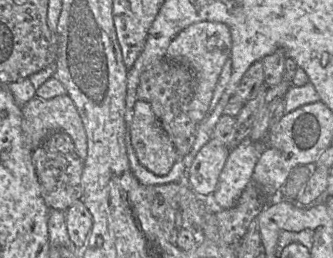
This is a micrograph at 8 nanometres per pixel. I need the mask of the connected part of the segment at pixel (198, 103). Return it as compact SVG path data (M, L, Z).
M196 22L181 32L171 41L165 58L187 64L194 73L195 88L188 106L187 114L195 123L203 120L210 107L213 93L225 62L230 58L231 34L228 26L220 22Z

